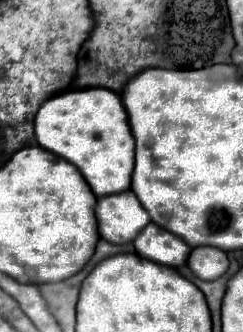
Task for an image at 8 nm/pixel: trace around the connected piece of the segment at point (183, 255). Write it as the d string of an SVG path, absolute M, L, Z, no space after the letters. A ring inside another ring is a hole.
M147 224L141 234L135 240L135 250L139 256L157 262L157 264L165 264L165 266L173 266L179 268L187 262L191 248L177 236L173 236L171 232L163 230L157 224Z

